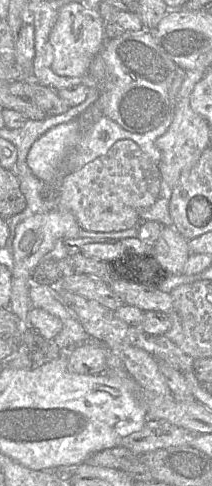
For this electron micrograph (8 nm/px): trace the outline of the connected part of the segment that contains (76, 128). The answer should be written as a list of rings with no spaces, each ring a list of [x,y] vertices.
[[[177,66],[168,91],[169,107],[167,116],[153,130],[146,133],[133,133],[125,130],[110,118],[102,116],[89,130],[82,131],[78,119],[73,119],[49,129],[32,144],[27,156],[27,164],[32,173],[41,181],[50,181],[53,177],[67,177],[97,157],[105,155],[116,141],[124,139],[134,141],[153,163],[159,164],[161,151],[156,147],[155,142],[158,137],[168,130],[172,123],[177,95],[185,76],[186,71]]]

